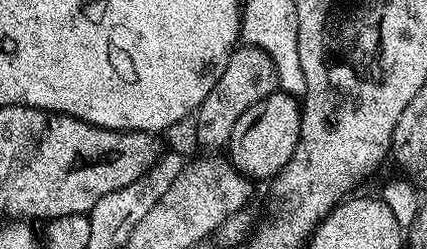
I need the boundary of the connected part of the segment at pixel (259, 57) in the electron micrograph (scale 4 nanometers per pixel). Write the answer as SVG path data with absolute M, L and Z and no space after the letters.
M245 45L234 49L223 75L219 75L219 83L211 87L207 99L197 109L195 120L197 120L197 137L206 145L206 150L217 151L220 147L228 146L231 127L255 103L259 103L267 95L278 92L277 68L268 54L254 45Z

